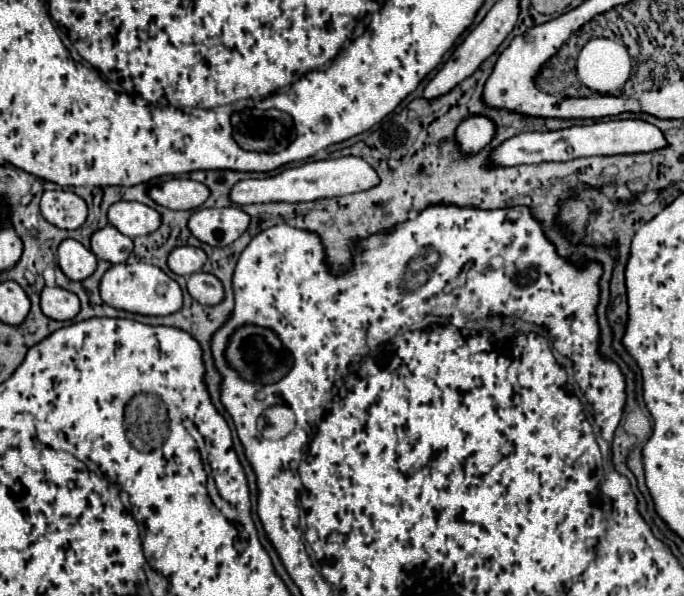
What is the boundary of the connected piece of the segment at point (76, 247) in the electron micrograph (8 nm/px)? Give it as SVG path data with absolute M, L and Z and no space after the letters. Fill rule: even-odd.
M62 240L58 246L58 264L70 280L86 280L98 266L92 250L84 248L78 240Z

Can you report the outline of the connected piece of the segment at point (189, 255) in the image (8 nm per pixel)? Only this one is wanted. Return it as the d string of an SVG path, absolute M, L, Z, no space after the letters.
M194 246L174 248L168 256L168 268L178 276L190 276L194 272L200 272L204 262L206 262L204 250Z

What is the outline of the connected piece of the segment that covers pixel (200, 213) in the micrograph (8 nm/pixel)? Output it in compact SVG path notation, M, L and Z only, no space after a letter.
M238 206L202 208L192 212L188 220L190 232L204 244L228 246L240 238L250 224L250 218Z

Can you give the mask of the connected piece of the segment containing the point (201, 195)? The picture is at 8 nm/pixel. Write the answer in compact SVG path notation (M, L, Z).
M186 178L166 180L162 186L154 186L150 190L150 198L170 210L196 210L208 196L210 190L204 184Z

